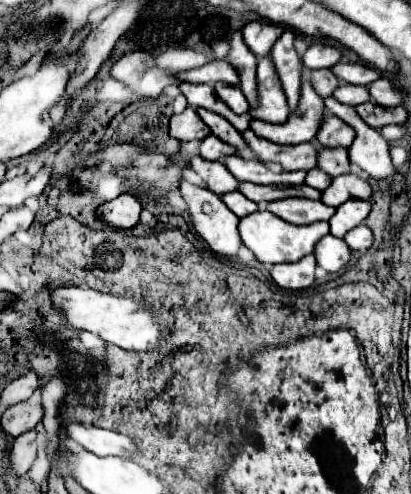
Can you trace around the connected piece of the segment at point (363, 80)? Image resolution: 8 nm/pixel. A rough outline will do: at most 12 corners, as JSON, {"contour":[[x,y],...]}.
{"contour":[[338,62],[332,72],[348,84],[370,84],[382,76],[372,66]]}

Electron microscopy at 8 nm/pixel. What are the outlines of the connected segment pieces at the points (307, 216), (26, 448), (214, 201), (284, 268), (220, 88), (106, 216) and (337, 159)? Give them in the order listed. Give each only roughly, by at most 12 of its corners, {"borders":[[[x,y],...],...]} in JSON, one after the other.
{"borders":[[[308,198],[274,200],[266,208],[290,224],[330,220],[336,208]],[[36,430],[24,432],[12,442],[8,470],[26,474],[36,460]],[[182,180],[196,232],[236,256],[240,218],[218,194]],[[316,258],[274,264],[280,288],[304,290],[314,284]],[[218,82],[216,92],[232,112],[250,110],[238,86]],[[132,194],[100,204],[96,218],[126,230],[138,224],[140,206]],[[320,148],[318,168],[332,178],[350,172],[346,148]]]}

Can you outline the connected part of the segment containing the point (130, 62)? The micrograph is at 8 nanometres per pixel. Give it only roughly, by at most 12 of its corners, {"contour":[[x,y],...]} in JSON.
{"contour":[[146,52],[124,54],[110,76],[142,98],[158,98],[172,72]]}

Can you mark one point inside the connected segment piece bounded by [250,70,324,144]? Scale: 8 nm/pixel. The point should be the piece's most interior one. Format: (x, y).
(301, 127)

